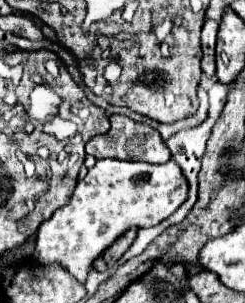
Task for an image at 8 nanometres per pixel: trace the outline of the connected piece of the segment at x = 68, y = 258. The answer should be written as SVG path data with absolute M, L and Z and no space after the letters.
M99 159L77 183L71 201L41 223L35 251L29 259L33 269L59 265L77 281L85 283L93 261L101 257L129 227L155 227L187 199L187 179L171 159L165 165L139 161Z

